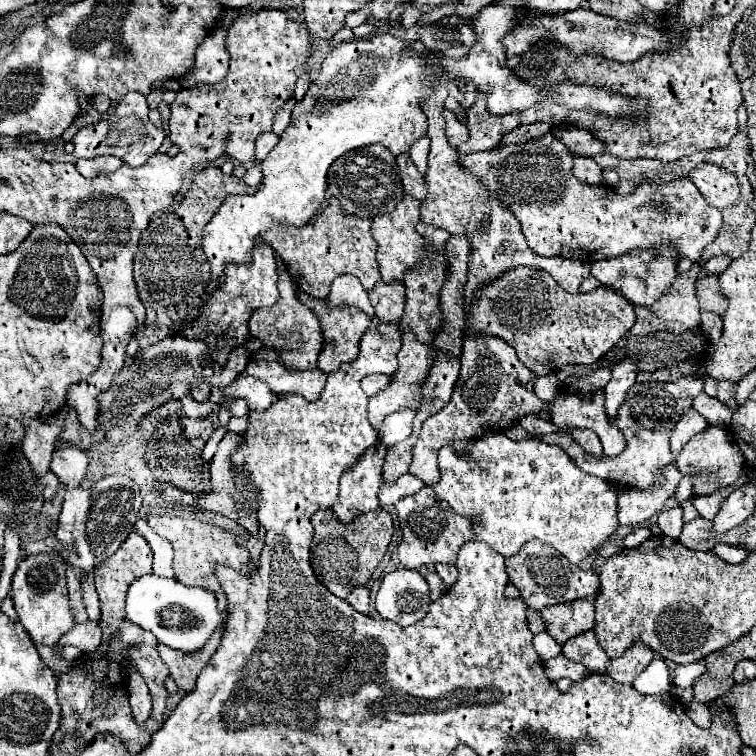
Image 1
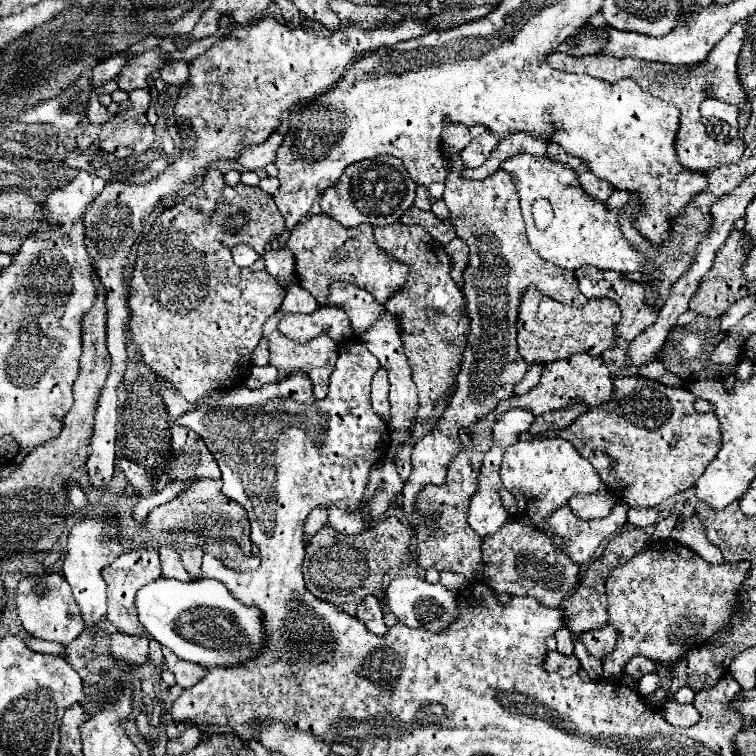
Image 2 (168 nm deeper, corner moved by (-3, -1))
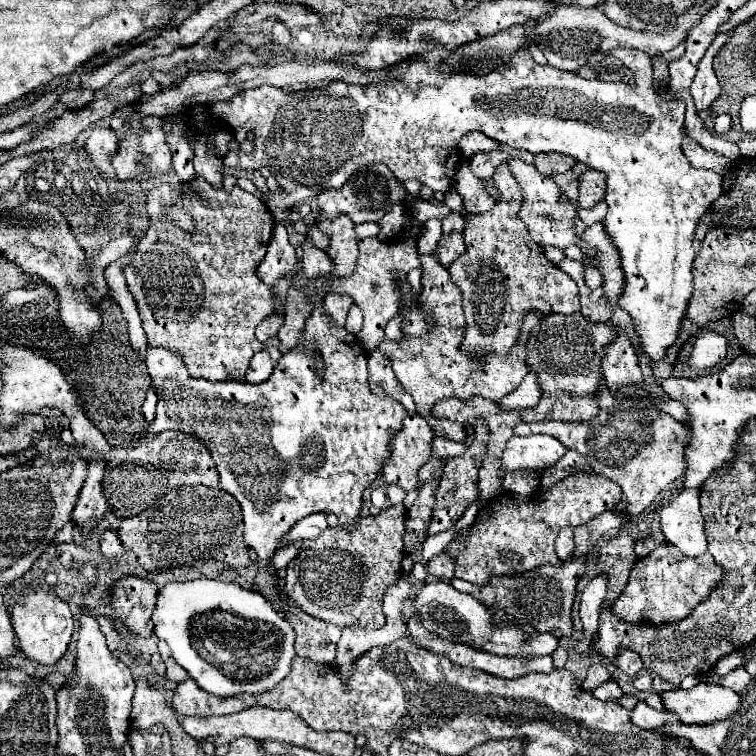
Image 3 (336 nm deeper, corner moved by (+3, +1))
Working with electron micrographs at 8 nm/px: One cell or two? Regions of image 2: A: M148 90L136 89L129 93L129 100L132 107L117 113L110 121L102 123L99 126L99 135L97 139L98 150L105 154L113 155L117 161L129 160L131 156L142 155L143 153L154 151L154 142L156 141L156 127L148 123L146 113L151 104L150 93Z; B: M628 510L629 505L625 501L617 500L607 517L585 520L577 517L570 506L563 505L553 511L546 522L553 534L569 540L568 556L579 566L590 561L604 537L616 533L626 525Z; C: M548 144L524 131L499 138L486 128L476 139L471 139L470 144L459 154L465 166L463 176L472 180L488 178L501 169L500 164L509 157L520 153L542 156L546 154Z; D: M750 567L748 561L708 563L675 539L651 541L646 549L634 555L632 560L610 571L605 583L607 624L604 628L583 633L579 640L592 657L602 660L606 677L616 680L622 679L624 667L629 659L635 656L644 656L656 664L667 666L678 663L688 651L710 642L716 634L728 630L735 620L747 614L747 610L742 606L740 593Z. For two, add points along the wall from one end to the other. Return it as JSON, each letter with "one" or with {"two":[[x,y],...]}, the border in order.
{"A":"one","B":"one","C":{"two":[[503,138],[480,166],[465,168]]},"D":{"two":[[607,623],[615,631],[616,639],[614,648],[602,660]]}}

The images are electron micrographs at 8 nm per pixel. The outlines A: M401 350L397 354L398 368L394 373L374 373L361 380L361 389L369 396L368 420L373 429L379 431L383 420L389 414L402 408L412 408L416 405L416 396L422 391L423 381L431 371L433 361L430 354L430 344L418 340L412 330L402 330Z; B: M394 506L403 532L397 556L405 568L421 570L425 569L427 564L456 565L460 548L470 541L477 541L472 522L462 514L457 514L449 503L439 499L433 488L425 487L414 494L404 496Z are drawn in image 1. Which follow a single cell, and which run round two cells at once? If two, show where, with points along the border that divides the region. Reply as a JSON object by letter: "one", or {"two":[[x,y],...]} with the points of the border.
{"A":{"two":[[391,374],[385,387],[370,397]]},"B":"one"}

